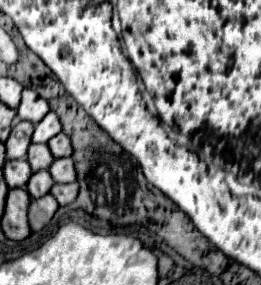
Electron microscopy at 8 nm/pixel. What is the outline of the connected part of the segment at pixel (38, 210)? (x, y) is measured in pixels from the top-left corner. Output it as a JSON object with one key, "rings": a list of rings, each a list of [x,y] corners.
{"rings":[[[52,194],[42,196],[40,200],[32,200],[32,208],[30,208],[30,224],[32,230],[38,232],[42,230],[54,216],[54,212],[58,210],[58,202]]]}

